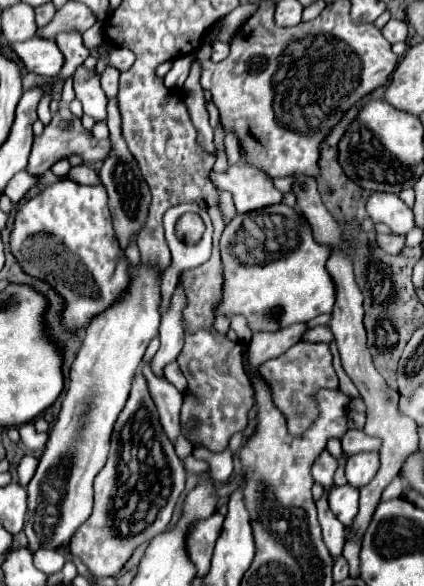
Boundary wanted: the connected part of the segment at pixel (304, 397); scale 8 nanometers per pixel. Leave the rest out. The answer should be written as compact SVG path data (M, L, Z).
M299 342L291 346L285 354L267 360L259 366L259 374L265 378L265 382L273 390L273 402L287 420L287 427L291 435L300 436L309 429L315 416L317 408L313 402L313 394L319 388L337 388L339 380L331 362L331 350L329 344L315 344L315 342Z

